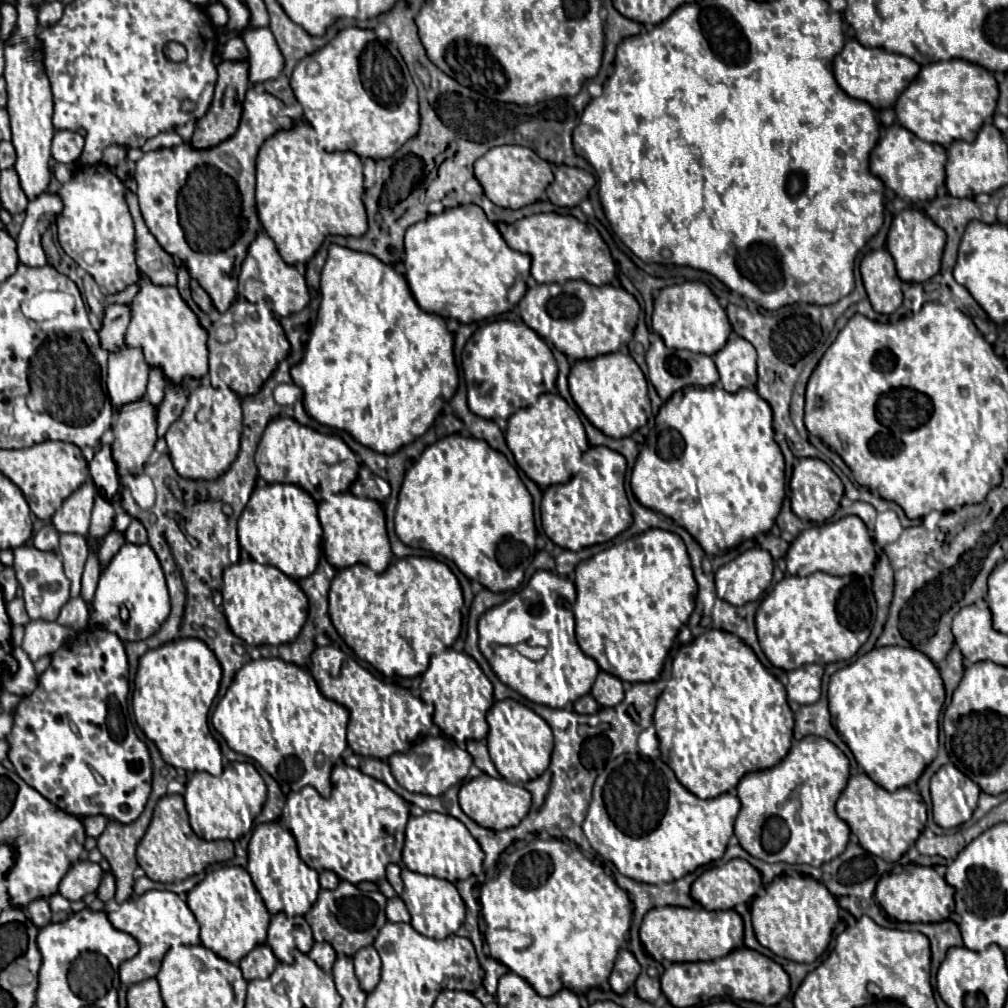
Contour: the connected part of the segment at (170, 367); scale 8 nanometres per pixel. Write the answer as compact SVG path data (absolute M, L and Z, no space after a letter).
M140 275L140 293L132 299L132 321L126 331L126 345L142 347L150 365L158 365L168 381L182 381L186 377L204 377L208 373L208 333L198 323L196 313L180 297L176 287L158 287Z

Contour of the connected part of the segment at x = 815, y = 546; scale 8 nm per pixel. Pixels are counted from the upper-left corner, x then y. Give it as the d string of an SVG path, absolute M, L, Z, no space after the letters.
M846 515L838 521L828 521L828 523L804 529L790 543L790 549L784 559L788 565L788 573L798 577L806 577L816 571L824 571L830 575L864 575L872 569L876 561L876 549L864 521L856 515Z

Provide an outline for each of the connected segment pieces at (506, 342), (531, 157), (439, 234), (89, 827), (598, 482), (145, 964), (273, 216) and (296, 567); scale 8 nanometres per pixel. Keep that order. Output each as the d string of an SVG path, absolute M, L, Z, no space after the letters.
M490 321L482 329L478 327L474 335L468 339L464 353L462 353L462 371L468 387L468 407L474 415L484 417L484 419L508 419L516 409L528 407L534 403L534 399L542 393L558 393L556 391L556 359L546 345L546 341L532 329L528 329L524 323L514 323L514 321Z
M500 145L492 147L474 163L474 175L480 181L488 199L500 207L520 209L542 199L544 189L554 181L552 167L548 161L540 159L532 149L520 145Z
M474 203L446 209L440 215L430 215L428 219L414 223L406 231L404 265L406 279L416 303L428 313L452 317L460 323L482 321L510 311L526 293L524 277L530 275L530 261L532 259L526 253L518 253L506 245L496 225L488 221L486 213Z
M98 815L98 817L86 817L86 819L82 819L82 821L84 821L86 835L88 835L88 837L94 837L94 839L98 839L100 833L104 833L106 823L108 823L108 819L102 817L102 815Z
M590 447L582 455L582 469L562 485L544 489L540 513L544 533L560 547L578 551L596 543L606 543L620 535L632 523L630 503L624 491L626 461L608 447Z
M152 889L152 891L146 891L144 895L140 895L138 899L130 897L128 901L120 903L120 909L108 913L108 919L118 931L132 935L136 939L136 943L140 945L140 951L132 959L128 959L120 965L120 981L126 987L130 987L138 981L156 977L156 973L160 969L160 961L172 943L196 945L200 941L198 939L198 921L194 917L194 913L172 891Z
M296 121L290 129L282 129L268 137L256 159L256 211L262 227L274 239L280 257L290 263L306 263L322 245L326 235L364 235L368 229L366 209L362 203L364 175L362 159L352 151L326 151L316 143L314 129L308 121Z
M272 483L272 485L256 487L238 519L238 541L240 547L246 549L254 561L264 565L274 565L292 579L308 577L316 569L320 559L320 549L322 549L322 525L318 521L316 501L308 491L290 483Z

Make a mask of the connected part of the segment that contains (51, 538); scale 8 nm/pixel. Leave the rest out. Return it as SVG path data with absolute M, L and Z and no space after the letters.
M50 523L50 525L44 525L44 527L34 535L32 543L34 543L34 547L38 547L38 549L42 549L42 551L50 551L50 549L56 549L58 539L60 539L60 533L58 533L58 529Z

